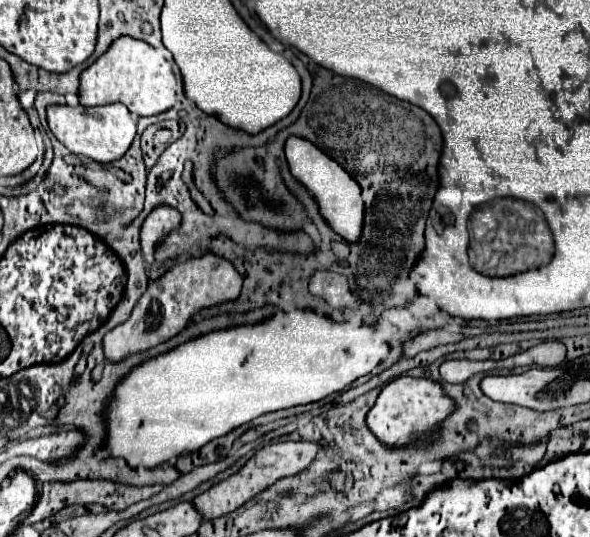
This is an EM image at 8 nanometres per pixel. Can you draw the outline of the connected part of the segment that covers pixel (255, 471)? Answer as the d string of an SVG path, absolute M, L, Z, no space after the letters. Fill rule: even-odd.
M287 441L287 443L265 445L235 475L227 477L225 481L213 485L209 491L195 497L195 507L199 513L203 513L205 519L215 519L219 515L227 515L227 513L235 511L237 507L241 507L245 501L253 499L263 489L267 489L269 485L273 485L277 479L291 477L291 475L297 475L299 471L307 469L315 461L315 457L321 449L323 447L319 447L319 443L311 443L311 441L297 441L297 443Z

